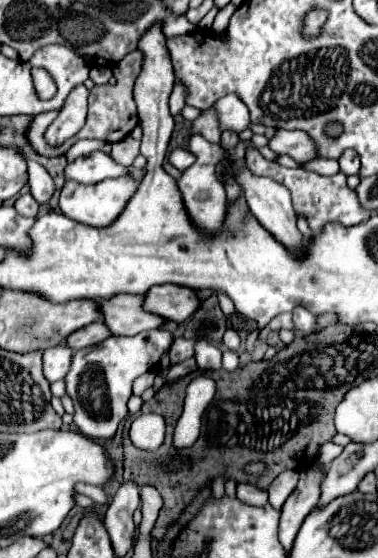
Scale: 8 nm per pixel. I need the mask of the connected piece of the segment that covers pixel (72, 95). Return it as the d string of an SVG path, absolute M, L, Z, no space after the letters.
M83 84L69 93L58 117L44 133L44 139L48 145L58 147L84 127L88 110L88 95L89 90Z

